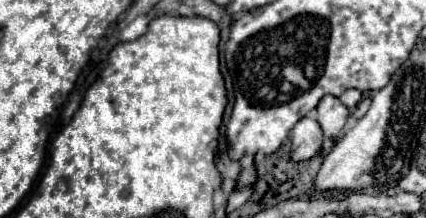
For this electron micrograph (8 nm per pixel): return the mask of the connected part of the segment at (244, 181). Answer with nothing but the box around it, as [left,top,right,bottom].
[235,158,257,190]

